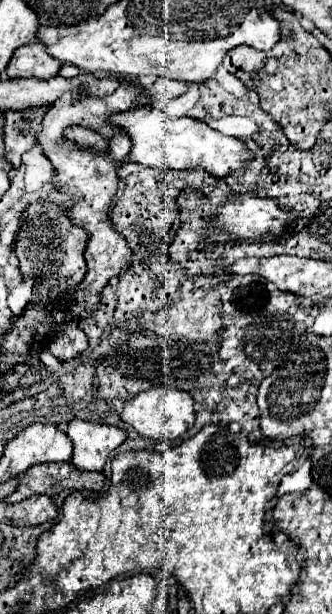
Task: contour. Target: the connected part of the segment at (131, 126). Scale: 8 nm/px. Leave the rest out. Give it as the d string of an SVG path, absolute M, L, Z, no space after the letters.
M138 107L118 113L110 119L112 125L122 127L132 139L130 161L154 169L204 169L212 175L224 177L254 159L254 153L236 137L222 135L206 123L192 117L170 117L156 107Z

